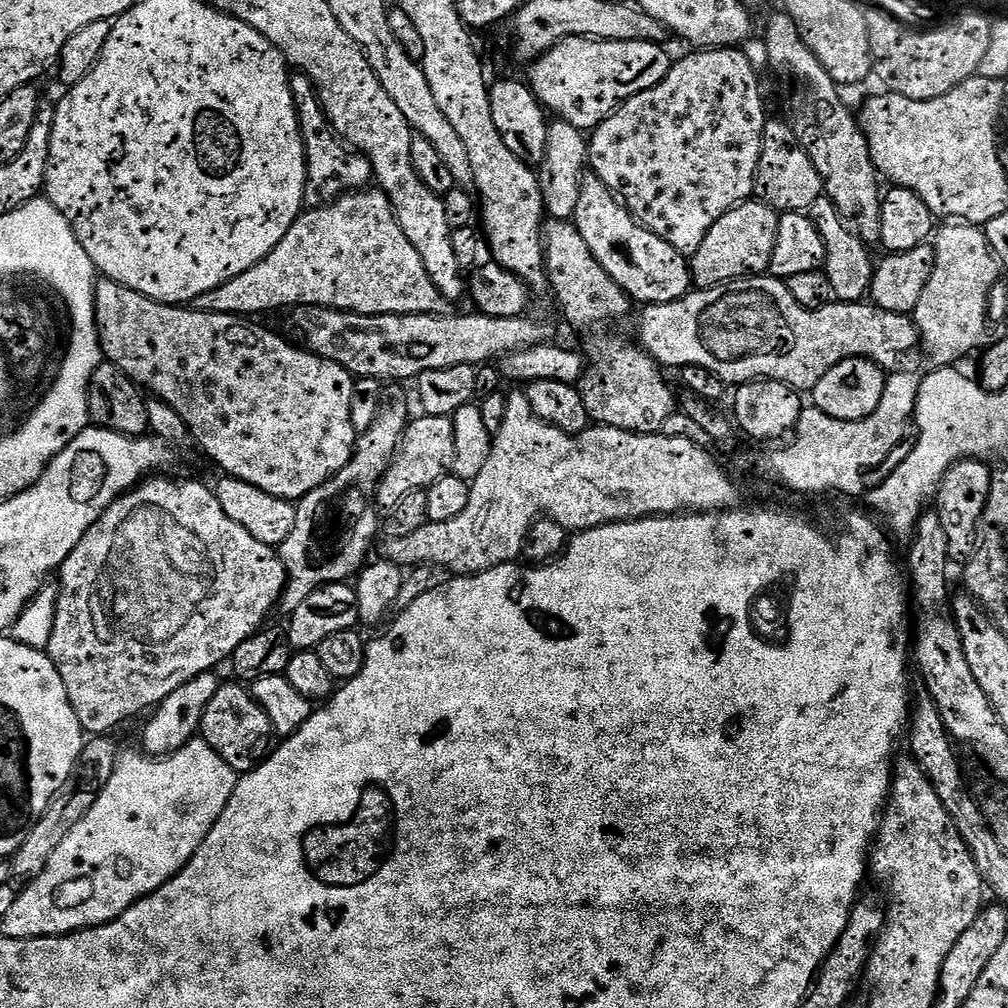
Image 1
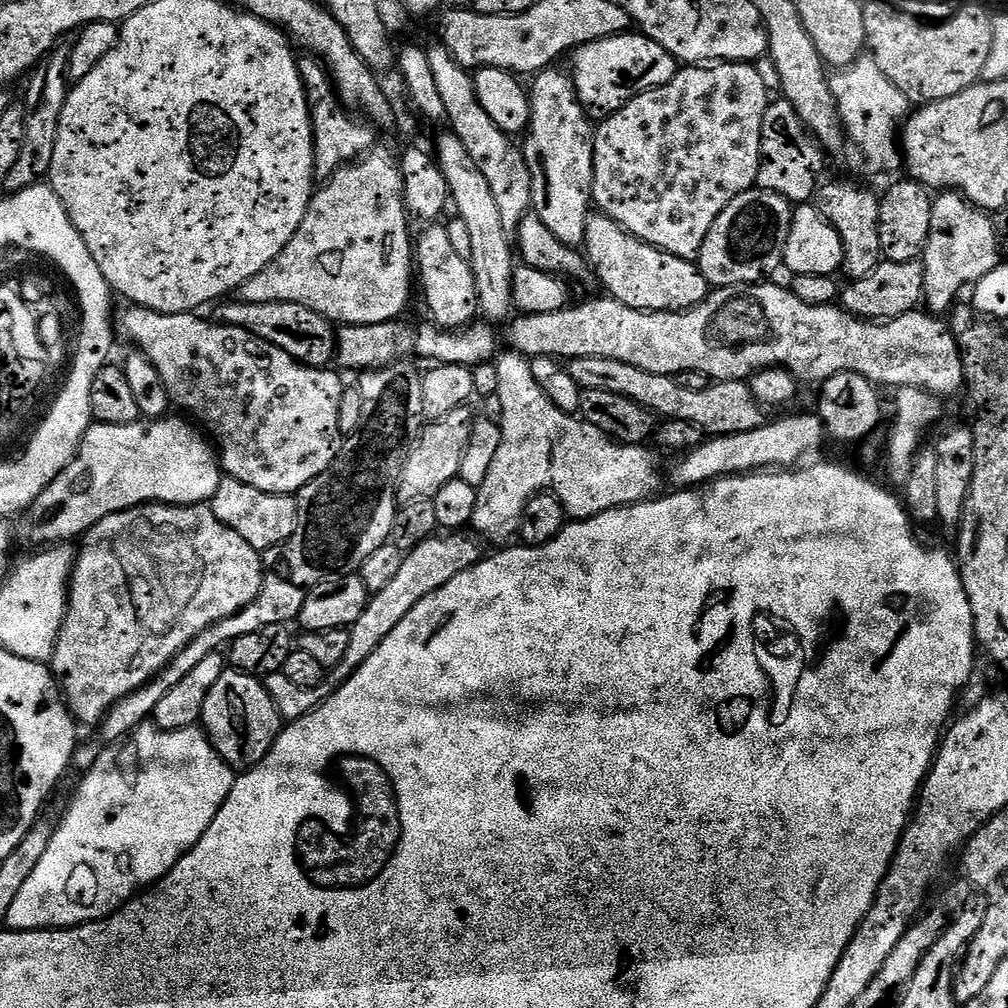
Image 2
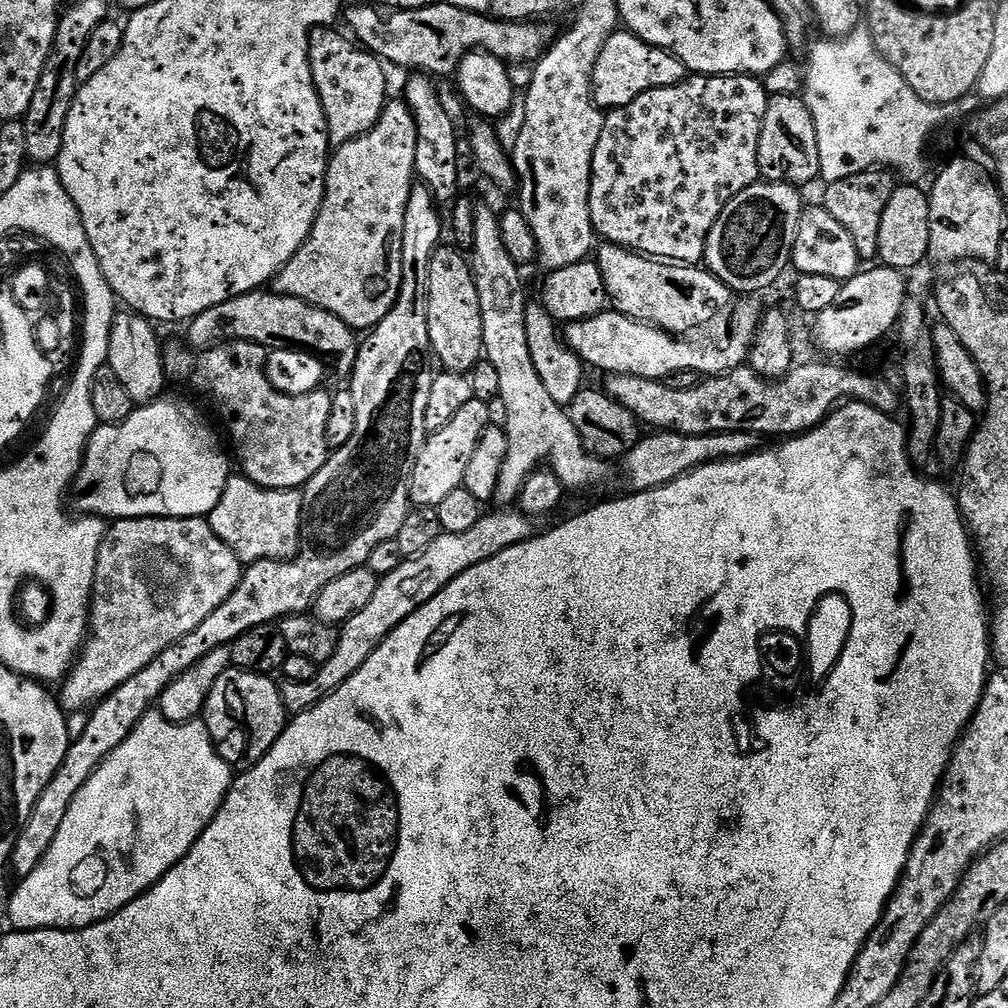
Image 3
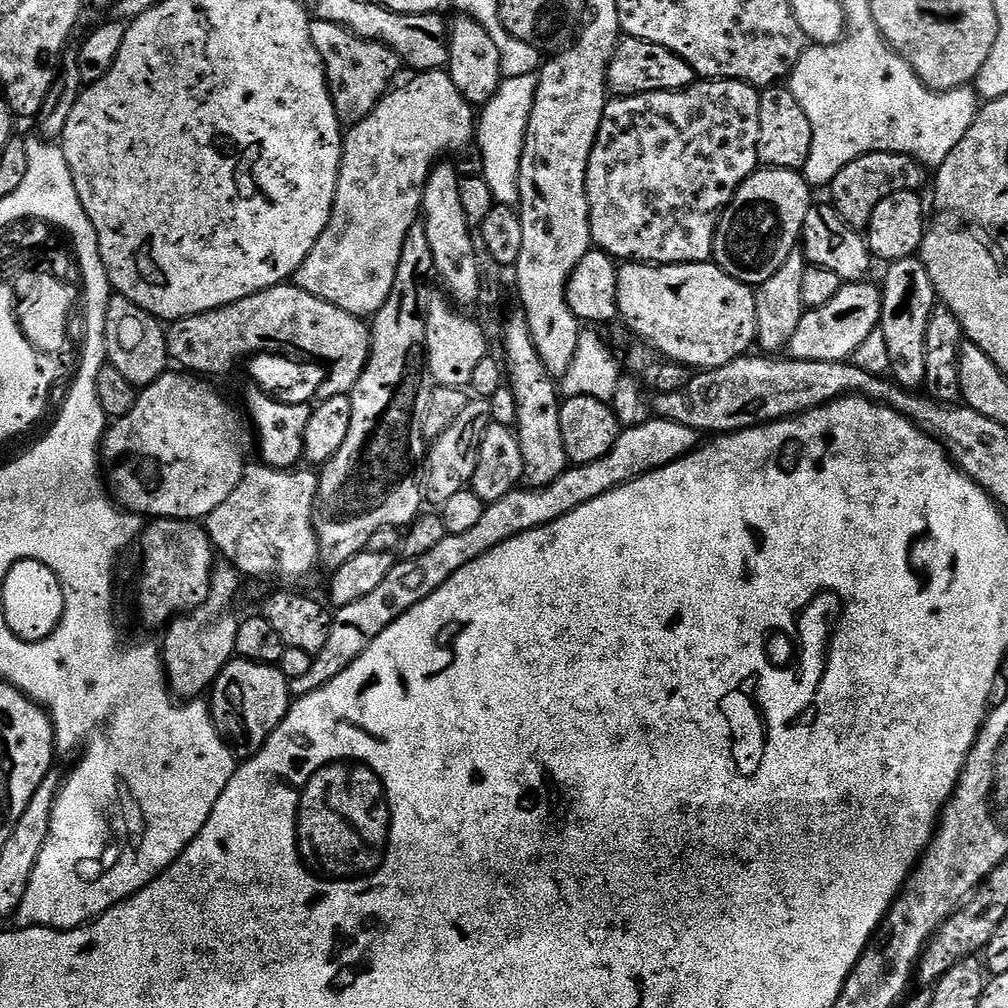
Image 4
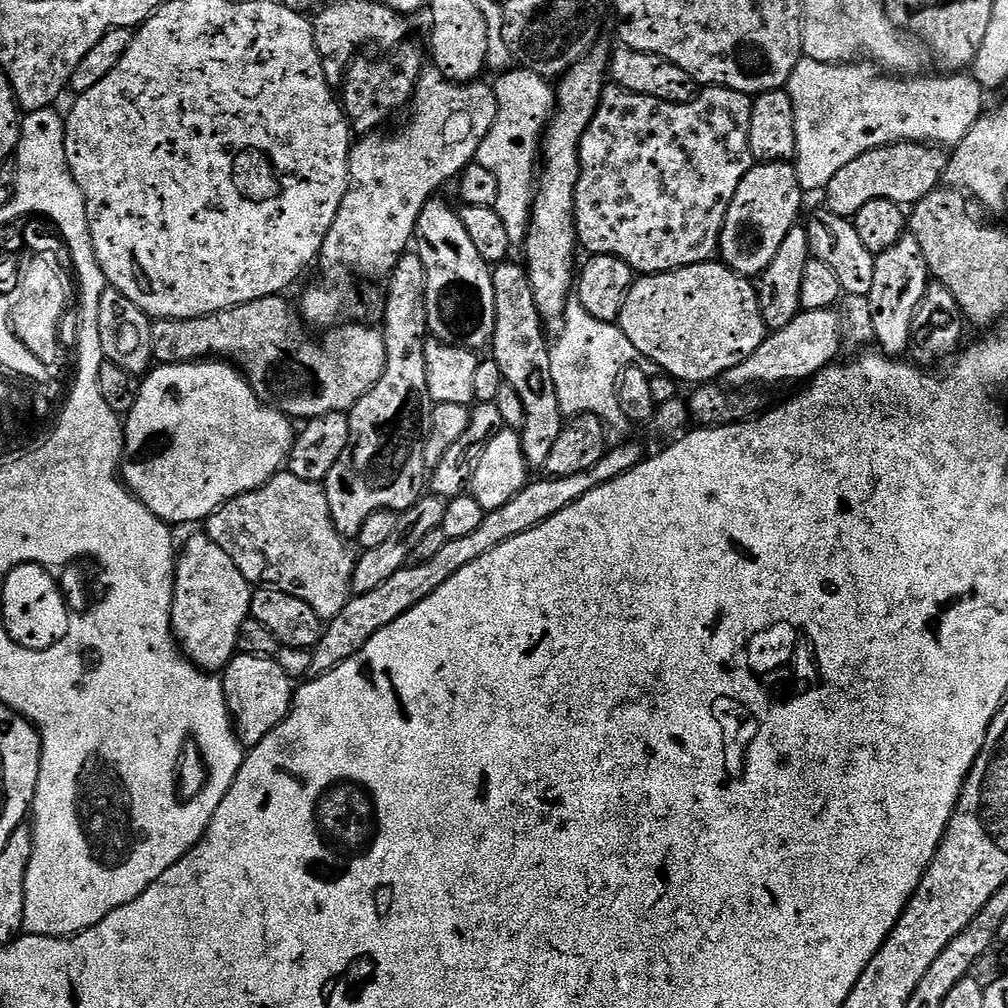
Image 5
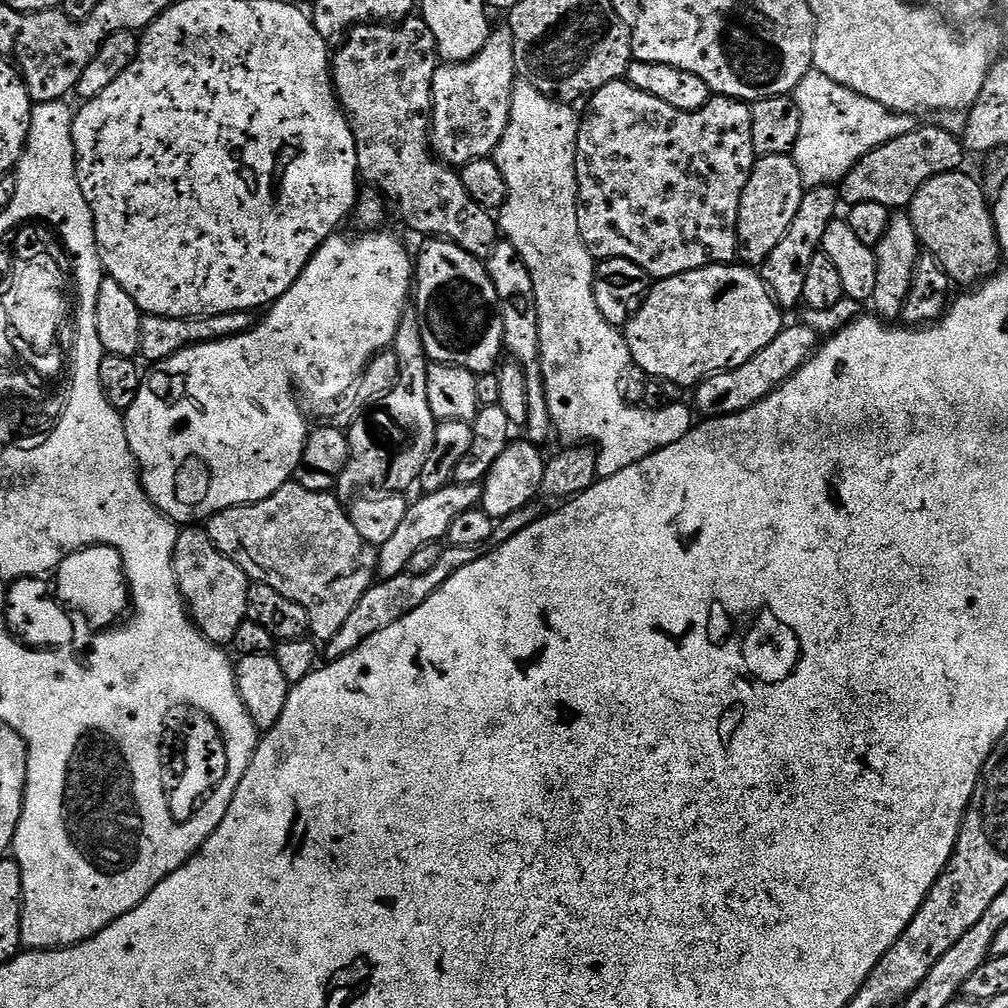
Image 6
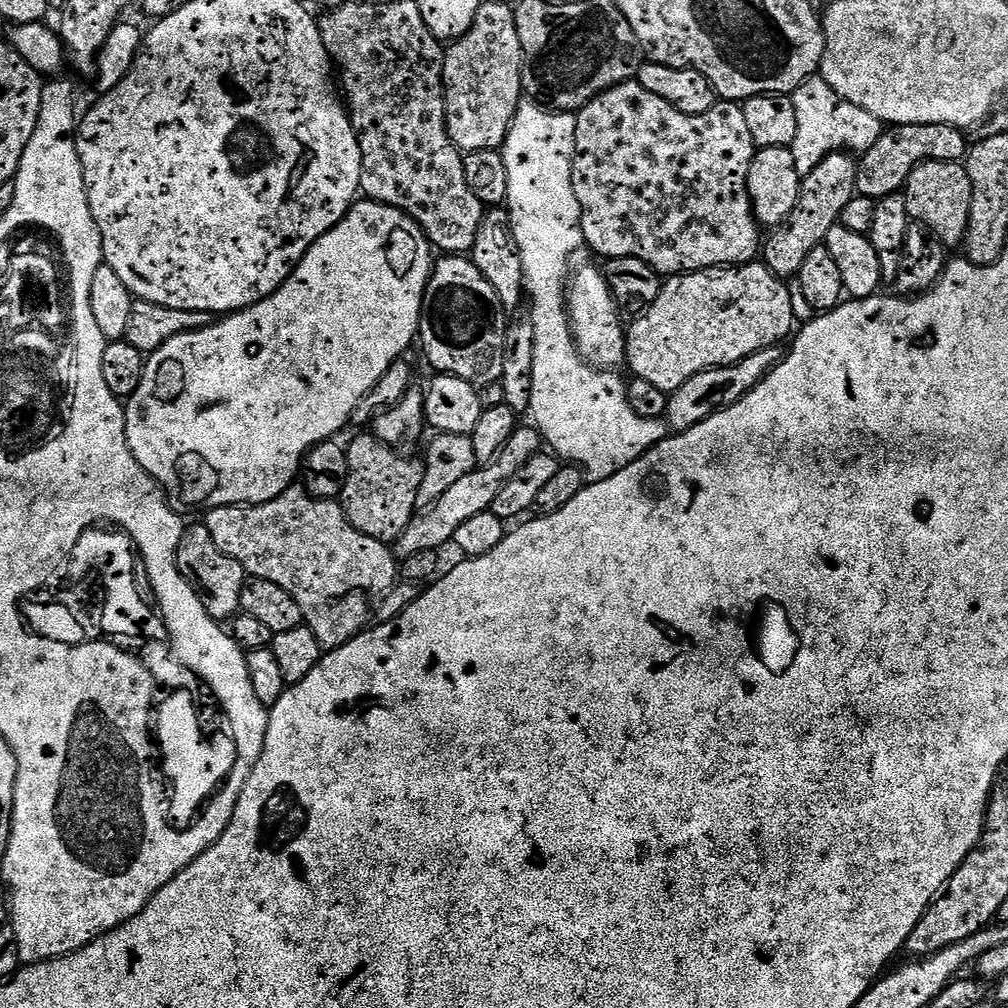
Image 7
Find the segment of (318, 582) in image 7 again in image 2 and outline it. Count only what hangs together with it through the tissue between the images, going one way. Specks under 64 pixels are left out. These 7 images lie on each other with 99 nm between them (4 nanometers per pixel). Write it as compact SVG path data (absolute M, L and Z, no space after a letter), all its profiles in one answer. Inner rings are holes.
M224 478L211 498L210 507L218 522L230 526L234 534L246 538L246 542L250 542L250 546L257 550L276 548L296 535L298 510L295 495L270 494L266 490L254 490L254 486L246 486L246 482Z

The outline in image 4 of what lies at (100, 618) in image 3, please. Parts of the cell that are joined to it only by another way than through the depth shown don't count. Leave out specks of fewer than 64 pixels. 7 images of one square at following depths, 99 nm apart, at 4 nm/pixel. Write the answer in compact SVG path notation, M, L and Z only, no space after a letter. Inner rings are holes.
M156 518L143 529L140 548L140 612L152 628L163 629L178 614L191 614L208 602L212 589L212 539L191 520Z

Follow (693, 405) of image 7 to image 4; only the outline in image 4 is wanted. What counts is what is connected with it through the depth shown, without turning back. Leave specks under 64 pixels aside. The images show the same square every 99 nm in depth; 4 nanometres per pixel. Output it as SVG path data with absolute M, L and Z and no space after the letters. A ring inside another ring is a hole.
M841 283L838 294L834 294L834 298L826 302L826 306L807 309L802 322L798 322L798 330L794 330L794 338L790 338L786 347L791 359L844 362L852 357L880 323L881 289L875 283L868 283Z

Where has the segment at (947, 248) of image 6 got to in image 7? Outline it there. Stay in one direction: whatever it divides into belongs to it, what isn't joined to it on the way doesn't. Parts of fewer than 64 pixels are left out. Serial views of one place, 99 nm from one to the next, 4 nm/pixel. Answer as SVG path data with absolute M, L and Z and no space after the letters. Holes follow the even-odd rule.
M927 160L919 164L904 183L902 195L912 222L929 228L946 246L965 243L970 222L971 182L963 163Z

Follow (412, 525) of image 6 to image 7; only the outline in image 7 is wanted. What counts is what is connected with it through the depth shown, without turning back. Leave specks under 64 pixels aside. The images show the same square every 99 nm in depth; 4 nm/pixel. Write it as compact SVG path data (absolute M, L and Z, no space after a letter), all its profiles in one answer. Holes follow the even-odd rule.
M534 426L527 427L517 427L516 433L509 438L507 446L496 455L493 463L477 466L459 482L454 482L454 486L450 486L450 490L446 490L446 494L442 494L442 498L438 498L438 502L434 502L431 508L413 516L410 526L402 530L394 545L397 561L402 562L410 558L410 554L422 554L422 550L435 552L443 549L443 544L451 545L454 530L458 530L458 526L465 524L469 518L475 518L491 509L494 498L498 498L502 491L502 486L506 486L506 482L510 482L510 478L514 478L514 474L518 474L518 470L522 470L522 466L526 466L530 458L541 455L545 447L540 431Z

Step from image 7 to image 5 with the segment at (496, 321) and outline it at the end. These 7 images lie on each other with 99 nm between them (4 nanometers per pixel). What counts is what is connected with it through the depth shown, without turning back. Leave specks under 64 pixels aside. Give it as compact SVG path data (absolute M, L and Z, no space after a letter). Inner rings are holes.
M440 198L426 202L422 214L416 223L414 251L422 258L426 266L426 318L431 339L440 340L455 348L467 348L470 352L479 353L480 348L487 349L494 334L494 282L492 268L487 264L485 253L474 247L470 234L462 226L459 215L451 212Z

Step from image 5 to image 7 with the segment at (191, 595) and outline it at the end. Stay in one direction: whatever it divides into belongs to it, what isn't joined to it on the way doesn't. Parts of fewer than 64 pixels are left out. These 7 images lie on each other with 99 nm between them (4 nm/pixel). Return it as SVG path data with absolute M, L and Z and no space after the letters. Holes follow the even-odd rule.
M196 522L196 525L185 527L178 554L176 565L183 576L192 583L192 588L198 594L202 606L214 619L221 622L228 622L240 612L240 599L242 598L242 586L246 579L244 567L230 554L222 554L218 546L210 538L210 530L203 522Z

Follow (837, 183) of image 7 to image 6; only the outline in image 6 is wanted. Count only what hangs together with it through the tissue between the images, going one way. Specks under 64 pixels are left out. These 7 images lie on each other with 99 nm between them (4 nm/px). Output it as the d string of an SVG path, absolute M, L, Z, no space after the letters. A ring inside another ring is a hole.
M823 184L817 188L809 188L802 198L802 206L798 206L798 214L794 214L794 222L790 222L790 230L786 230L786 238L774 246L770 258L759 265L760 277L766 282L766 286L772 291L772 297L781 309L799 309L804 295L802 289L806 283L806 273L809 270L810 262L817 252L821 251L824 239L826 238L826 226L837 219L836 207L841 207L842 201L835 187Z

